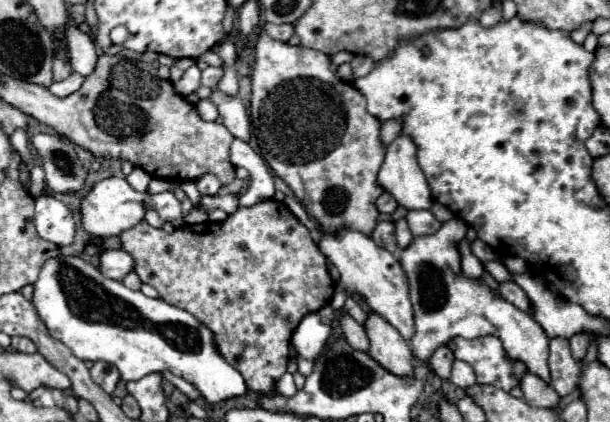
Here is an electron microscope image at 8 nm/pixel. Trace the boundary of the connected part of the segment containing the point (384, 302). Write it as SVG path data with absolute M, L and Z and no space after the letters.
M316 224L316 230L320 232L318 250L336 266L340 272L340 280L336 282L336 292L332 296L330 306L334 310L342 310L348 296L358 296L366 302L366 306L380 314L384 320L388 320L406 340L414 334L414 318L412 318L412 304L410 304L410 292L408 292L408 278L404 276L404 270L400 268L400 262L394 254L374 244L370 236L364 236L362 232L356 232L348 226L342 226L336 232L324 232L320 224Z

